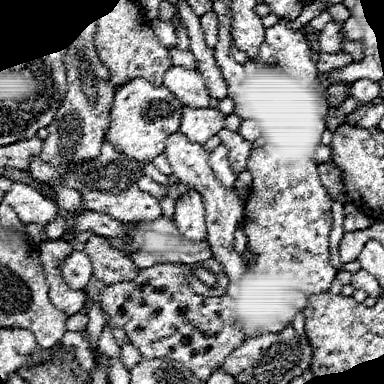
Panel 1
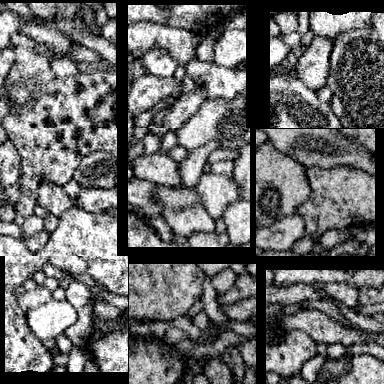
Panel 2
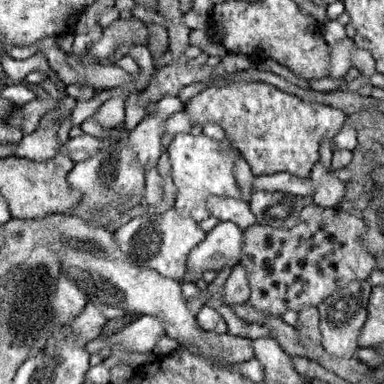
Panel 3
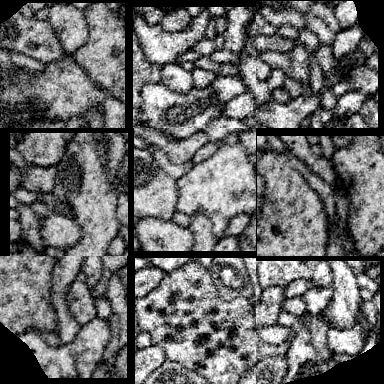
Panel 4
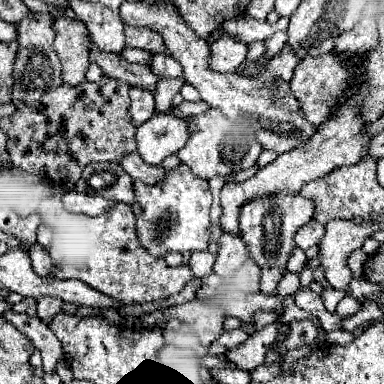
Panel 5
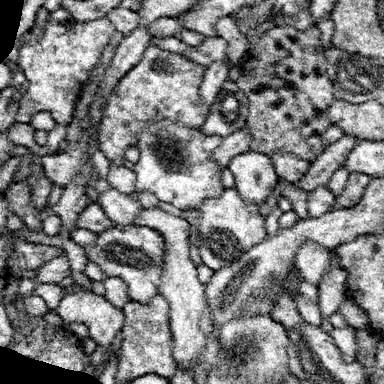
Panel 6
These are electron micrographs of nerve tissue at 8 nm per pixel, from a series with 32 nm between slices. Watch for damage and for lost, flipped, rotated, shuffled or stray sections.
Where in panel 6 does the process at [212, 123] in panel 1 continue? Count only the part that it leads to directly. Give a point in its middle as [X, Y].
[122, 209]

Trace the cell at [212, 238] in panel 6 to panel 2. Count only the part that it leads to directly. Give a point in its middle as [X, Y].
[224, 127]

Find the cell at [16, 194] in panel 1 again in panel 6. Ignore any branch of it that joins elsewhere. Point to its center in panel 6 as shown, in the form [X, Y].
[312, 260]

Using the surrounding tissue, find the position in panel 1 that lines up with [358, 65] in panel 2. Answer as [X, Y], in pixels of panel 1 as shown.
[1, 115]

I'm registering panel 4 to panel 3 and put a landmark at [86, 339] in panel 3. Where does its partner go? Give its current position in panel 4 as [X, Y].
[21, 183]

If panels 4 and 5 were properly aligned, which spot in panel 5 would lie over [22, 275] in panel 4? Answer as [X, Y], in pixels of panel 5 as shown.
[199, 1]

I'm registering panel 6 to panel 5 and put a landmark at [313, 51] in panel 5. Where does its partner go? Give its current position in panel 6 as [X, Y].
[292, 349]

